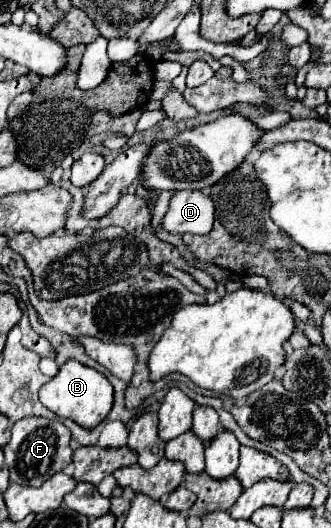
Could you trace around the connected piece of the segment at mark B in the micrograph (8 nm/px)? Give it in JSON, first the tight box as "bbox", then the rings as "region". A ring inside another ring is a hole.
{"bbox":[40,361,114,429],"region":[[[66,361],[60,367],[58,375],[40,389],[42,405],[52,409],[58,417],[68,417],[86,429],[92,429],[102,419],[106,419],[106,415],[112,409],[112,395],[114,395],[114,387],[106,379],[106,375],[102,375],[92,367],[80,365],[78,361]]]}

